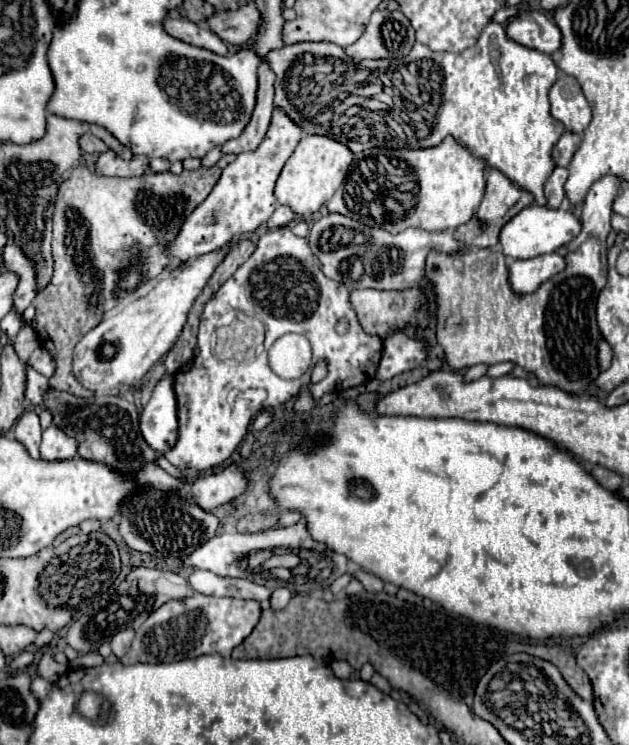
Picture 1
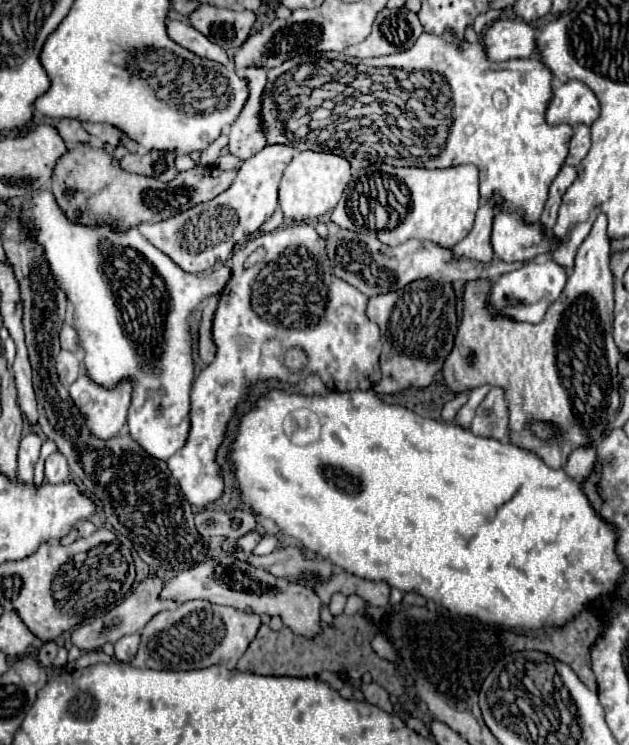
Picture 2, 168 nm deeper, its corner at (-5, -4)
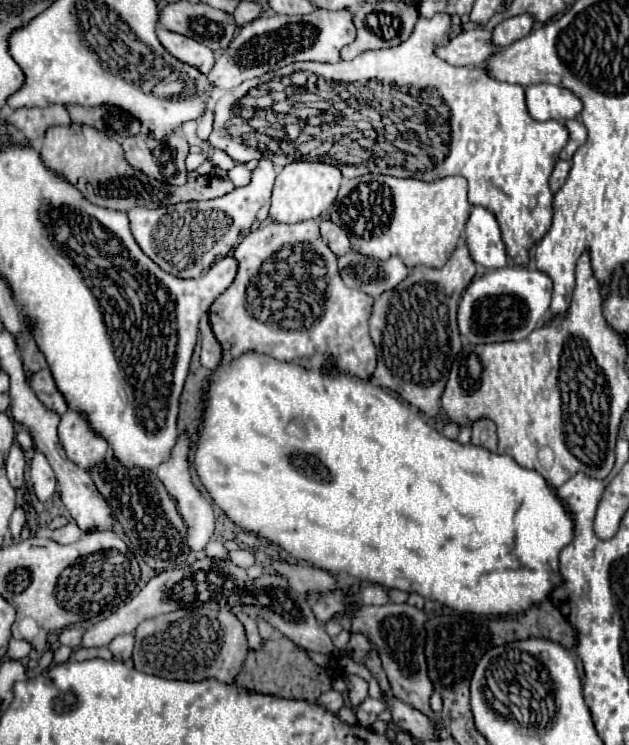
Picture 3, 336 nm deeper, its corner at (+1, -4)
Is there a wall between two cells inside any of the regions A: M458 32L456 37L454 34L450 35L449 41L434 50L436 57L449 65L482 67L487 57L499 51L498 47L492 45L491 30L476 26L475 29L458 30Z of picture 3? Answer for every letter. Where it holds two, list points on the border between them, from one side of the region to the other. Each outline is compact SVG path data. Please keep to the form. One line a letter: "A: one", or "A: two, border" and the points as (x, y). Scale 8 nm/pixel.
A: one

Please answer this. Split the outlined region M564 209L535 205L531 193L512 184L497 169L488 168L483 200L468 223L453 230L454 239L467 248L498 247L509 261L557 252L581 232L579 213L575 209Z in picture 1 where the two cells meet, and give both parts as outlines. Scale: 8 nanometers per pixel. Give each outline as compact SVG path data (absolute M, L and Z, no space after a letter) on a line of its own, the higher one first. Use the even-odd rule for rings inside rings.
M488 168L486 170L483 200L480 201L479 208L477 208L468 223L453 230L454 239L467 248L497 249L499 247L499 233L503 225L519 213L520 209L531 204L534 204L534 197L531 193L512 184L512 181L508 180L497 169Z
M535 204L520 209L501 228L498 249L507 260L512 261L557 252L560 247L567 246L581 232L581 220L575 209L566 208L567 211L563 211L564 209L565 207L548 209Z

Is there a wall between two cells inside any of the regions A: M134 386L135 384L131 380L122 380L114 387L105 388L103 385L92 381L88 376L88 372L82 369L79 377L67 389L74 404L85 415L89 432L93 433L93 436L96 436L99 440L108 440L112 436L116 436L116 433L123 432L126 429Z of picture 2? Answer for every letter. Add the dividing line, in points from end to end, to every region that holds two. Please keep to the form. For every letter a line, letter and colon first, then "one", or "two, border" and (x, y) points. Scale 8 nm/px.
A: one

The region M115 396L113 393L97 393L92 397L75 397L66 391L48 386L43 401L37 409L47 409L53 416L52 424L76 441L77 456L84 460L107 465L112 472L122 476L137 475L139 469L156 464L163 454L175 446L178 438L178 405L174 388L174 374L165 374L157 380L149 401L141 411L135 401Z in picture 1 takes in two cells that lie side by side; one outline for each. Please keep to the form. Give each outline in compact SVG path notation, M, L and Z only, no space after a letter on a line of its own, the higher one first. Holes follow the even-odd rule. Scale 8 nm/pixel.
M174 374L157 380L149 401L139 412L139 430L147 445L160 454L173 448L179 429Z
M48 386L37 409L47 409L53 416L52 424L55 428L61 429L76 441L77 456L107 465L112 472L119 472L122 476L130 476L137 475L139 469L148 464L156 464L160 453L149 447L143 439L139 430L140 412L135 401L129 401L131 399L115 396L113 393L97 393L87 398L75 397Z

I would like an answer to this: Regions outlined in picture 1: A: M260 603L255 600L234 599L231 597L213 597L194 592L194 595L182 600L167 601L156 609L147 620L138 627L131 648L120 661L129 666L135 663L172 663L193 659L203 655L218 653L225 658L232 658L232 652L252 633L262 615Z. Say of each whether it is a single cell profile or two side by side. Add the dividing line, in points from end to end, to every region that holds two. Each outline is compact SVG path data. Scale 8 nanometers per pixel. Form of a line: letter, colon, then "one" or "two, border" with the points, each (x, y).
A: one

